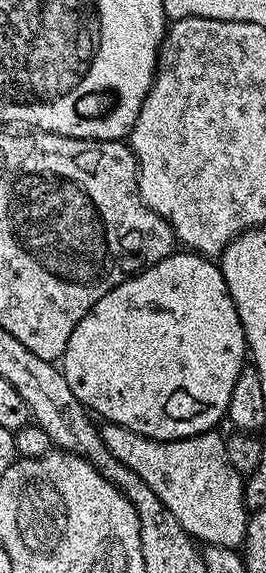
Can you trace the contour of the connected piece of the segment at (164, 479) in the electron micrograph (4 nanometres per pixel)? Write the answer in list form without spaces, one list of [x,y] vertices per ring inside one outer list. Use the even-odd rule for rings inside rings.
[[[105,422],[100,431],[107,452],[131,468],[131,472],[135,472],[151,492],[155,492],[190,538],[205,546],[222,546],[227,550],[244,543],[247,521],[245,484],[243,475],[231,468],[224,433],[217,434],[218,431],[212,429],[190,438],[157,442],[114,422]]]

